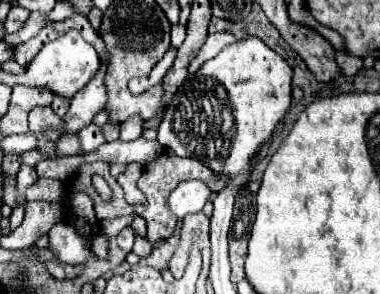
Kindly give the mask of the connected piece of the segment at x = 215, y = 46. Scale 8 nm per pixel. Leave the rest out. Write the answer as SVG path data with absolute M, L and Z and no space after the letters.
M216 32L216 34L208 34L208 40L206 40L206 44L200 48L200 52L198 52L198 56L190 62L190 74L194 74L206 60L210 60L210 58L214 58L226 44L232 44L232 42L236 42L236 38L230 34L230 32Z

